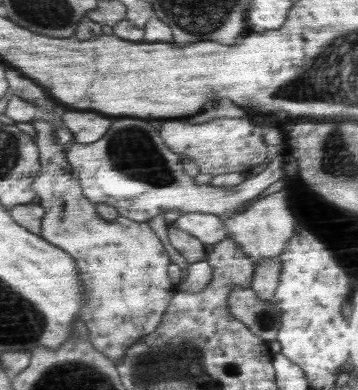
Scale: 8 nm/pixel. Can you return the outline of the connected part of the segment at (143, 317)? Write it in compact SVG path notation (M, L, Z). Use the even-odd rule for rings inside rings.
M41 119L29 123L33 124L37 132L35 143L41 165L41 172L31 186L41 200L38 205L45 209L45 216L41 220L40 236L65 250L77 262L80 277L86 287L83 291L85 307L81 309L81 317L87 327L87 340L101 355L109 357L117 364L133 343L137 343L139 339L153 333L159 327L173 294L177 292L177 288L168 277L167 267L171 263L169 253L147 222L139 223L122 216L113 220L102 219L96 211L96 205L83 195L78 180L70 173L66 162L67 146L55 144L55 135L53 135L55 126L50 121Z

